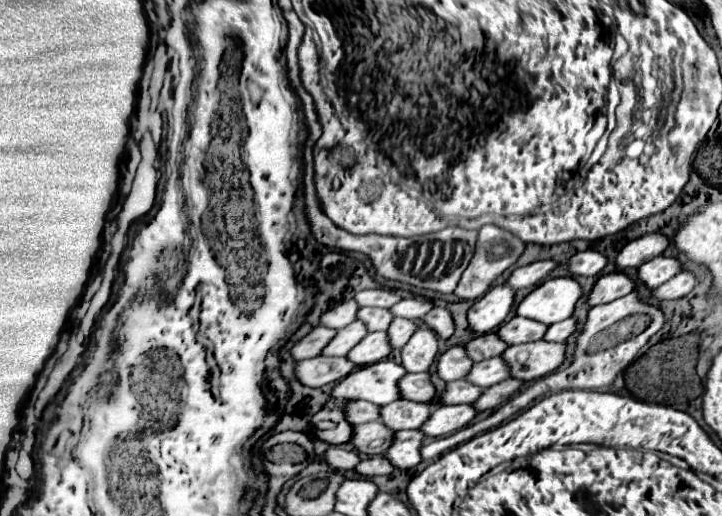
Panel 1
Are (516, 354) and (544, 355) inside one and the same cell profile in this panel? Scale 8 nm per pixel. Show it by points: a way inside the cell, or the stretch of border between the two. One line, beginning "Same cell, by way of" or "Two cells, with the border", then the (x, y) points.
Same cell, by way of (528, 347)

